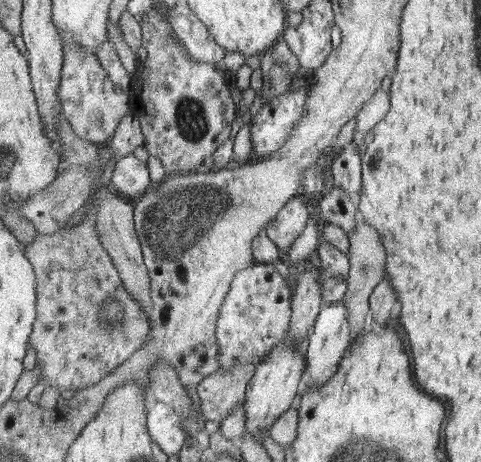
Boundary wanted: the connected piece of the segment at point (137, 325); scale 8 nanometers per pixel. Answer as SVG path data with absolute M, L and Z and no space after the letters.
M92 209L86 221L82 221L81 224L71 228L65 228L59 232L54 232L52 235L38 235L34 242L24 246L26 257L29 257L30 261L33 263L37 275L37 321L34 324L33 334L31 335L29 343L38 351L38 362L40 363L40 367L42 367L42 382L46 387L48 385L56 385L62 393L64 393L64 391L70 391L70 389L72 389L72 391L85 390L108 377L116 368L124 364L132 354L136 353L138 349L145 345L146 339L150 334L150 329L152 328L148 319L148 314L142 310L140 301L126 289L124 280L121 278L112 256L101 242L97 232L96 217L96 209Z

